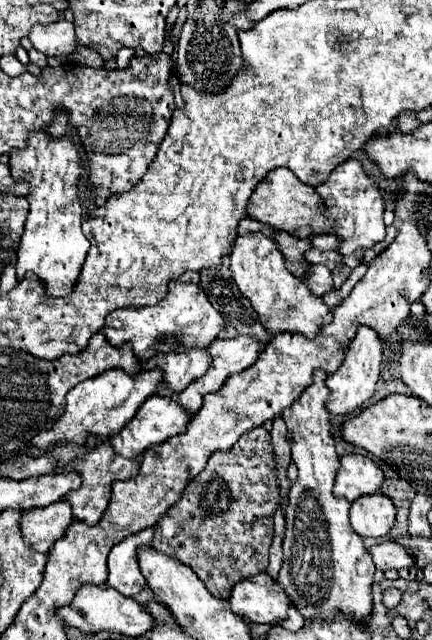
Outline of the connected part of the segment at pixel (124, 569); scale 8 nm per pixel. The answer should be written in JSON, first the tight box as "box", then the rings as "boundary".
{"box":[107,528,153,596],"boundary":[[[145,528],[143,532],[121,540],[113,546],[109,554],[109,580],[107,584],[119,590],[123,596],[139,594],[147,582],[139,568],[139,550],[141,546],[151,546],[153,542],[153,528]]]}

